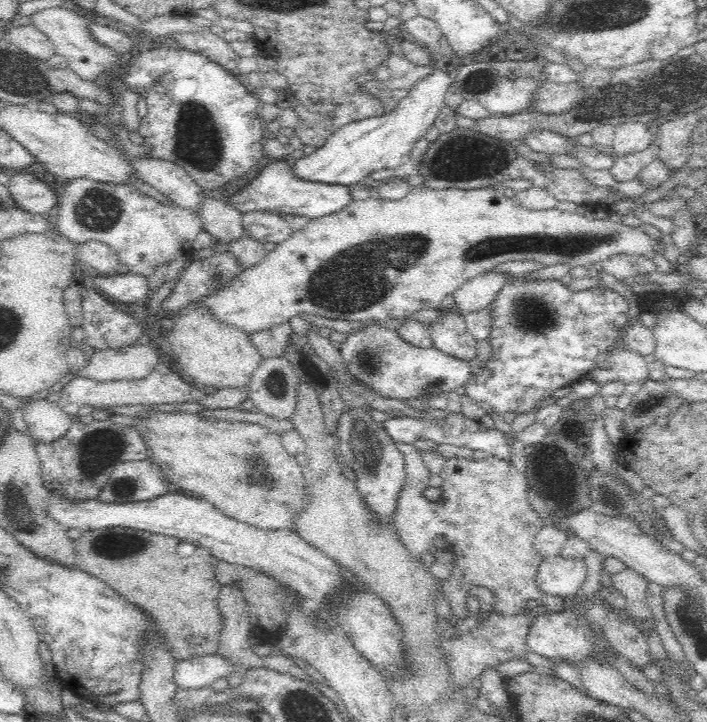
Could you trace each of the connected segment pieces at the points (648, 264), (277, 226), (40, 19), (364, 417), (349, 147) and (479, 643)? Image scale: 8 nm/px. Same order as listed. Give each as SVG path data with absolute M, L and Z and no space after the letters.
M616 254L602 261L599 268L608 274L612 274L618 280L632 278L638 274L650 274L658 270L658 266L652 257L644 254Z
M248 212L242 216L242 227L250 238L258 242L284 242L293 230L280 213Z
M63 7L42 9L29 15L29 24L50 38L57 54L64 56L70 69L85 82L94 81L99 74L108 74L112 66L122 60L112 49L100 45L92 38L88 31L89 23L83 15Z
M370 408L344 410L338 419L337 434L340 439L338 452L342 455L344 465L356 473L358 492L382 522L393 520L398 494L406 480L406 458L403 452L396 447L384 426L372 420Z
M447 66L441 70L434 69L427 78L416 83L407 96L397 99L397 105L392 110L386 111L382 116L339 128L322 148L297 161L291 161L294 174L306 180L352 188L362 185L365 178L377 170L394 170L406 163L414 144L434 127L436 118L445 106L445 99L455 80L456 69L451 71L453 72L448 72Z
M486 608L482 618L470 632L463 633L458 640L453 639L449 645L451 656L451 680L456 687L469 686L470 681L479 676L487 668L495 668L511 660L525 659L527 653L527 632L532 622L531 615L502 614L495 609Z

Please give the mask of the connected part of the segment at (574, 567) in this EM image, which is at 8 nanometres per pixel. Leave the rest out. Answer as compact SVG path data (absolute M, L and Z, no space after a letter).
M557 555L544 558L537 574L537 583L540 590L568 599L579 592L587 574L584 559Z

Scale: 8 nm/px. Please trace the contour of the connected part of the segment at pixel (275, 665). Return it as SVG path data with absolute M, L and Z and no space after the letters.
M224 584L221 586L221 591L218 597L218 608L220 615L222 615L222 628L220 630L219 647L218 652L220 656L224 656L226 660L243 664L247 668L269 668L270 670L280 672L282 674L289 674L296 676L305 681L311 681L307 674L302 671L290 658L281 653L276 653L272 657L258 657L250 643L248 642L249 634L253 628L252 621L249 617L248 604L242 597L242 591L236 587L236 584Z

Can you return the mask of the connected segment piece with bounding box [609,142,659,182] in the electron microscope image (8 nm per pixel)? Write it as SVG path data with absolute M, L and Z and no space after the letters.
M652 142L644 150L618 156L609 171L618 182L636 179L643 168L658 159L658 153L659 146Z

